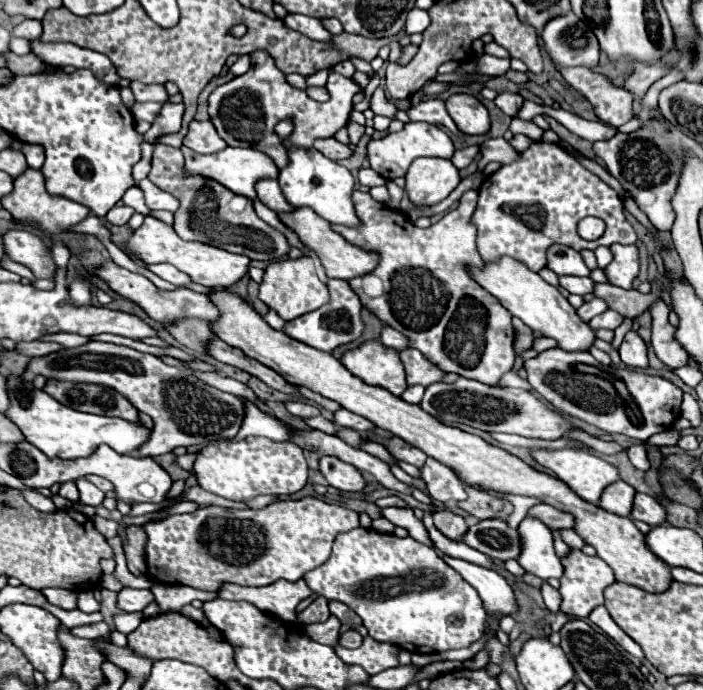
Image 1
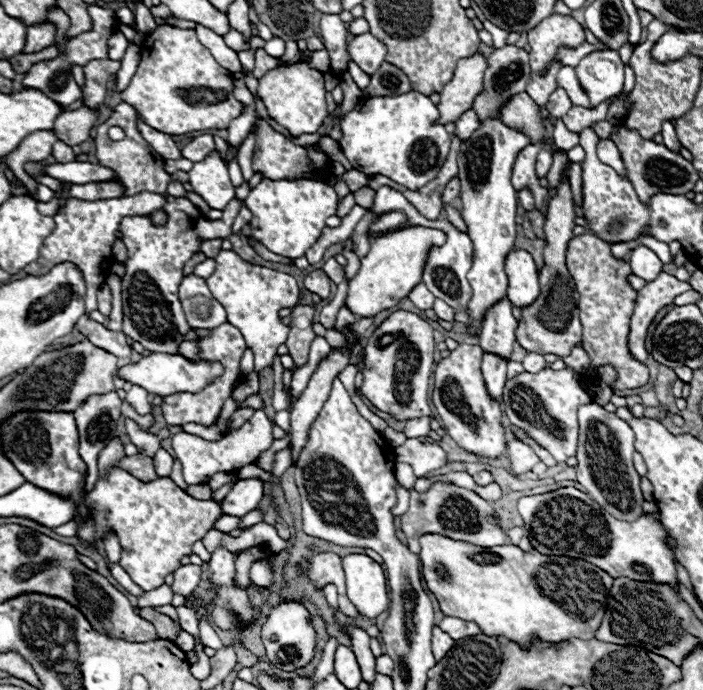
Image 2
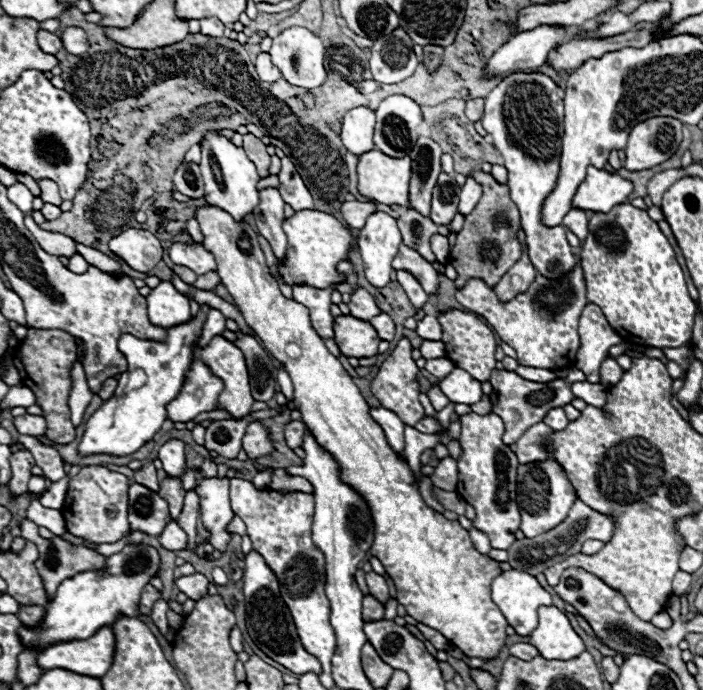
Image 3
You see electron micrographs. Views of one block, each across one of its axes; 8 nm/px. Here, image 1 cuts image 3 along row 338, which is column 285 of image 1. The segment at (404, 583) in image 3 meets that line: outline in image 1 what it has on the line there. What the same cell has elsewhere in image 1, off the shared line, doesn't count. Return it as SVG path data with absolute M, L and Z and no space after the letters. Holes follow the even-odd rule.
M302 256L298 260L280 260L280 262L272 262L266 272L264 272L264 280L260 284L260 294L258 298L272 310L276 310L276 314L282 320L294 320L302 314L308 314L312 310L318 310L320 306L324 306L330 298L328 298L328 288L324 282L318 280L316 270L314 270L314 262L308 256Z

